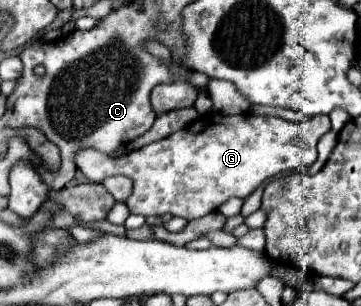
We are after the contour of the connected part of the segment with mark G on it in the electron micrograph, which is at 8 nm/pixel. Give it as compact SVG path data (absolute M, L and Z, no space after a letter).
M247 112L237 116L213 114L195 120L191 128L205 130L193 132L185 128L115 160L97 150L79 150L75 154L75 164L91 182L101 182L115 174L133 178L133 194L125 202L131 214L171 214L195 220L217 210L217 206L231 196L247 198L257 186L279 172L313 164L317 158L317 142L331 130L331 120L329 116L313 116L311 124L287 122L283 118Z

